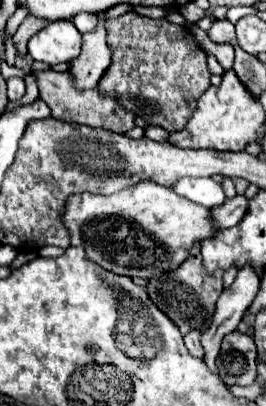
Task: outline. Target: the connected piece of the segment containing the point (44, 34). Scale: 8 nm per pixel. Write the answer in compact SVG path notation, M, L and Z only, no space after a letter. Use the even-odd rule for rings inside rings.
M71 20L49 22L29 40L27 50L33 60L45 62L49 66L69 62L81 50L81 34Z

